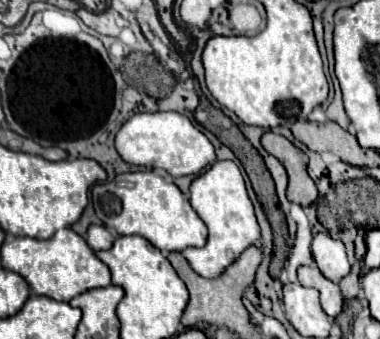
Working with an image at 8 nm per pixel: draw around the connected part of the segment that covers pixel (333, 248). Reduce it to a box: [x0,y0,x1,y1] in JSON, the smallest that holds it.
[312,233,350,283]

